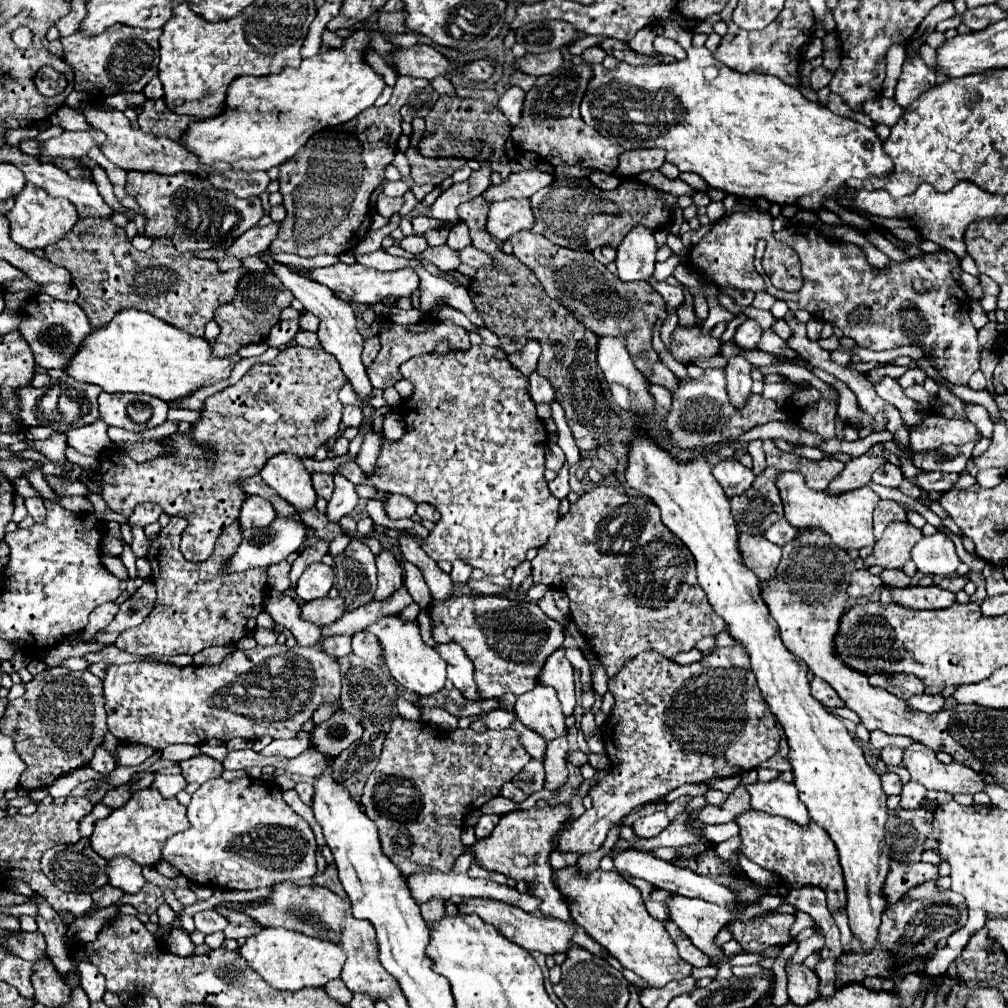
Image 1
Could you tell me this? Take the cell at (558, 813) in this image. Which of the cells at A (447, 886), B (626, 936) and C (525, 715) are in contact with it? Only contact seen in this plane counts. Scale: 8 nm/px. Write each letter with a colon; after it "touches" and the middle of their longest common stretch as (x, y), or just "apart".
A: touches (538, 897)
B: touches (565, 900)
C: apart

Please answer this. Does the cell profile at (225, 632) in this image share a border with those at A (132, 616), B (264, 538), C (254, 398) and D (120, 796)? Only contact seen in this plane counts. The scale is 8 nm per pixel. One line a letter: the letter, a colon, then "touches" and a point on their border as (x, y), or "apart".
A: touches (146, 616)
B: touches (231, 555)
C: touches (182, 535)
D: apart

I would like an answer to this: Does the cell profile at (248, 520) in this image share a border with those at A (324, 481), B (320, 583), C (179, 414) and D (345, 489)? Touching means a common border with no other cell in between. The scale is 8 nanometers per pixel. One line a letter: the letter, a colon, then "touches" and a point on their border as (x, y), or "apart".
A: apart
B: apart
C: apart
D: apart

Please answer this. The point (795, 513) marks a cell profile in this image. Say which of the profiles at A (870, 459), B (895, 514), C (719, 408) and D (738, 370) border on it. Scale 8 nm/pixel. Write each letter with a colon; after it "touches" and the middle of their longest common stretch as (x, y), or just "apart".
A: touches (844, 492)
B: touches (873, 521)
C: apart
D: apart

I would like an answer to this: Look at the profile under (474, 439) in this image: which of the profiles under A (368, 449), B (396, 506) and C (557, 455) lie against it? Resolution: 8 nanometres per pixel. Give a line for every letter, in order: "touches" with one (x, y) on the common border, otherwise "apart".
A: touches (376, 460)
B: touches (403, 496)
C: touches (545, 454)

